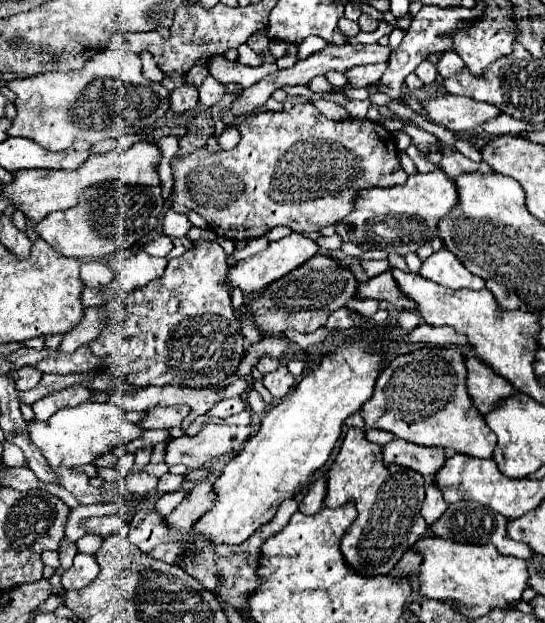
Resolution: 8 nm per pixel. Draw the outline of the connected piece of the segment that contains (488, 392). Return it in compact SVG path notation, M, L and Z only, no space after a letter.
M466 358L466 370L468 370L468 394L472 398L474 408L480 414L486 414L492 410L494 402L506 398L506 394L514 394L514 388L510 386L510 382L506 382L506 378L502 378L500 374L494 374L494 370L490 370L490 366L486 366L480 358Z

